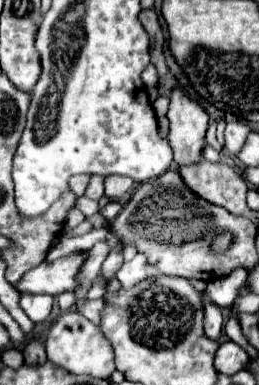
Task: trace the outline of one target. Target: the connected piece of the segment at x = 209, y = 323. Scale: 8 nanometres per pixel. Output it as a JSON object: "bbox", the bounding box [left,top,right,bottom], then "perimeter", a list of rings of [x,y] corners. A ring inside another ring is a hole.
{"bbox":[204,302,222,340],"perimeter":[[[204,302],[204,330],[206,330],[206,336],[212,338],[212,340],[220,340],[220,334],[222,334],[222,314],[218,310],[218,306],[214,306],[212,302]]]}

